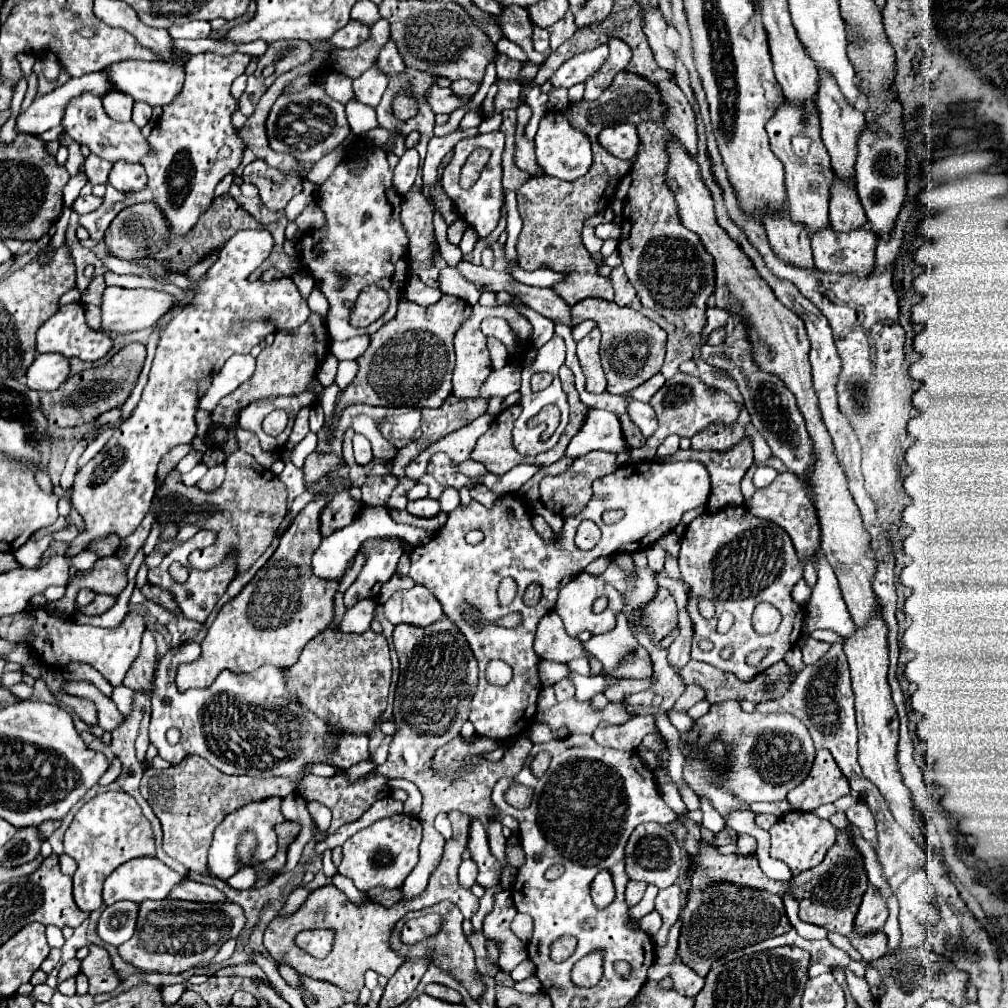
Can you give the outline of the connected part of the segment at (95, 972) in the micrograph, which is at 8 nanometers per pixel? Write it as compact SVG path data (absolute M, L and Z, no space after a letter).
M90 945L88 957L82 961L80 971L88 977L90 981L90 995L104 995L114 991L118 985L122 985L120 975L112 967L112 959L104 947Z

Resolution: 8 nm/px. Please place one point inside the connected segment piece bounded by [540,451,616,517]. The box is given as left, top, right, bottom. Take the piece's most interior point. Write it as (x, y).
(567, 493)

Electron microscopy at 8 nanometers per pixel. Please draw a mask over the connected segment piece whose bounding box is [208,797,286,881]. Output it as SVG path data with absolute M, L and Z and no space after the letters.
M268 797L268 799L262 799L262 801L254 801L254 803L248 803L244 805L242 809L230 813L214 831L214 841L210 845L210 853L208 853L208 871L212 877L218 877L222 881L226 881L228 877L232 877L238 867L240 867L240 861L238 861L238 853L236 853L236 847L238 847L238 839L246 833L246 831L252 831L256 837L258 837L258 849L254 853L254 859L256 861L268 861L276 855L278 851L278 835L274 831L274 827L278 823L284 823L286 817L282 815L280 811L280 803L282 803L282 797Z

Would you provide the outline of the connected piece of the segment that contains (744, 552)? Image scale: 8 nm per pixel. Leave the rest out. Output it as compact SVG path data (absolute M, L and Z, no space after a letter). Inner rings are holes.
M726 507L718 513L702 513L696 517L682 537L682 549L680 549L680 571L684 583L690 587L690 601L688 601L688 613L694 621L694 639L692 639L692 659L710 663L722 671L734 673L738 679L752 679L756 673L764 671L776 661L782 661L784 655L796 645L796 641L802 635L802 623L804 623L804 611L798 603L792 599L792 587L802 579L804 567L794 551L792 539L772 521L758 519L746 511L746 507ZM700 597L714 601L716 617L704 619L698 611ZM768 601L774 607L782 611L782 623L778 631L770 635L756 635L756 631L750 625L752 609ZM722 611L730 611L734 615L734 625L726 635L720 635L716 631L716 623ZM702 639L708 639L714 643L712 651L702 651L698 643ZM730 645L732 655L730 659L724 659L720 651ZM764 649L766 657L756 665L746 663L746 655L752 651Z

